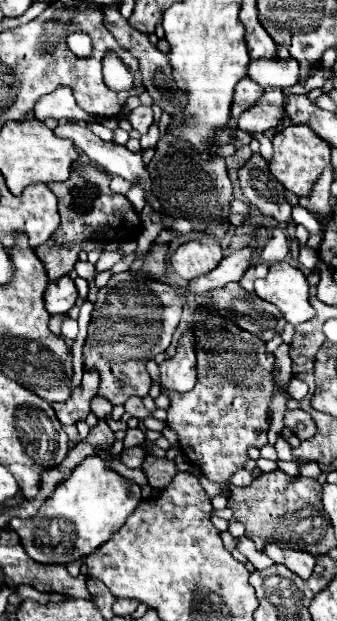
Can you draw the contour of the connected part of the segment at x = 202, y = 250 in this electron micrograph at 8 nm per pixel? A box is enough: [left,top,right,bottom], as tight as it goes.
[170,238,224,280]

